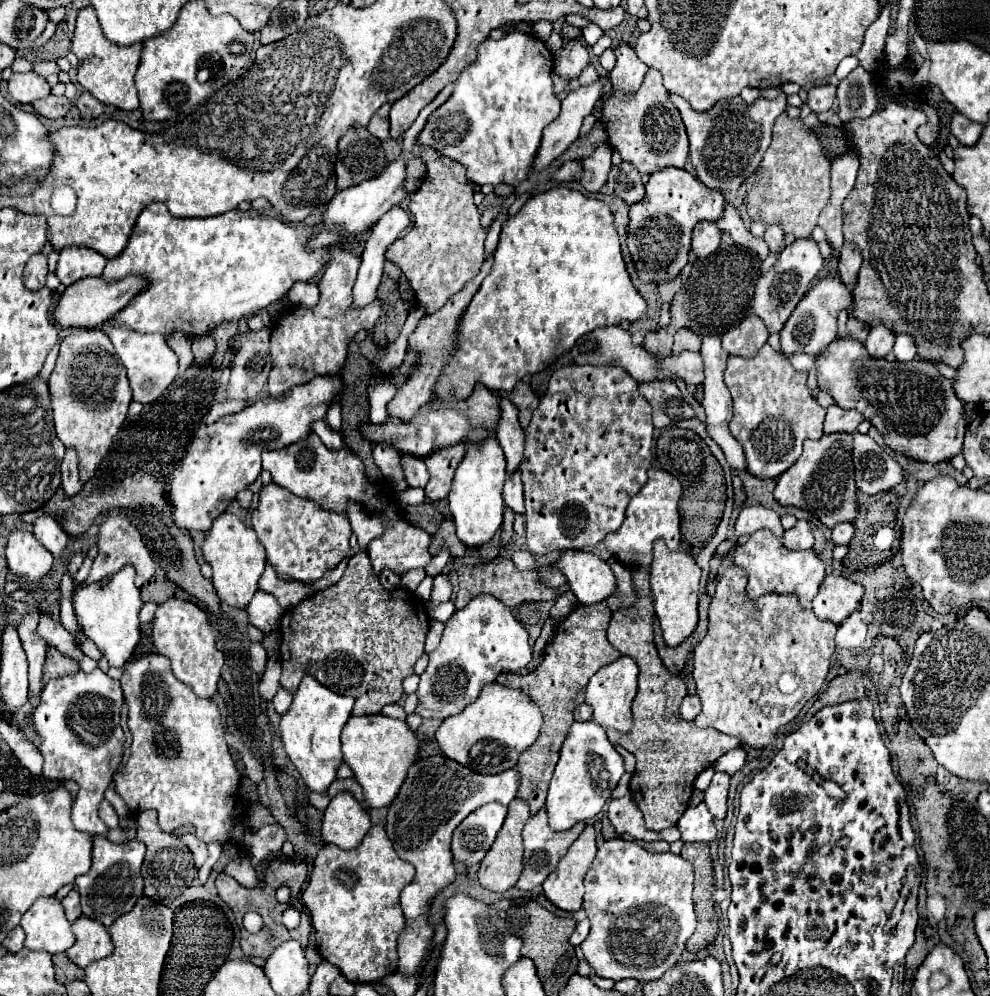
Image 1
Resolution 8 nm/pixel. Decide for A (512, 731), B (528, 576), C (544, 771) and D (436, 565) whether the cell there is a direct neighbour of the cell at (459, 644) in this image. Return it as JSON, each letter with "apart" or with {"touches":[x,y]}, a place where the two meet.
{"A":{"touches":[471,702]},"B":{"touches":[486,593]},"C":{"touches":[505,672]},"D":"apart"}

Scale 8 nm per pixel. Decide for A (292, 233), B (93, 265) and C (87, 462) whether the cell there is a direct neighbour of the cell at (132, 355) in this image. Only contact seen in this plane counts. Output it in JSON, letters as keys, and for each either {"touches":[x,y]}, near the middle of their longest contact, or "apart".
{"A":{"touches":[140,331]},"B":"apart","C":{"touches":[120,362]}}

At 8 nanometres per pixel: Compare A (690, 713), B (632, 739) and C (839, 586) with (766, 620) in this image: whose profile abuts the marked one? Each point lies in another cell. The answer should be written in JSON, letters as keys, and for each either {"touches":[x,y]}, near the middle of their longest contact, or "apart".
{"A":{"touches":[700,706]},"B":{"touches":[721,733]},"C":{"touches":[823,618]}}

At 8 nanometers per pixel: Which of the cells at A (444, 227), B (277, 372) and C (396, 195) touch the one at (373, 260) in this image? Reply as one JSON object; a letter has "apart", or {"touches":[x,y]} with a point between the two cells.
{"A":{"touches":[398,237]},"B":{"touches":[353,286]},"C":{"touches":[382,215]}}

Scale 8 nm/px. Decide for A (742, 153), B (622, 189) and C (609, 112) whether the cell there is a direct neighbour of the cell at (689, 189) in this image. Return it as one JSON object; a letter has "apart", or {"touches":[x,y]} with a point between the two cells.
{"A":{"touches":[705,184]},"B":{"touches":[641,198]},"C":{"touches":[667,167]}}

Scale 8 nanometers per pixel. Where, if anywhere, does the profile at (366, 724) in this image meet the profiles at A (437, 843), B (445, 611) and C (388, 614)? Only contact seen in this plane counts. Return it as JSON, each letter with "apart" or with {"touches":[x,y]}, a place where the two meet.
{"A":{"touches":[403,783]},"B":"apart","C":{"touches":[365,714]}}

